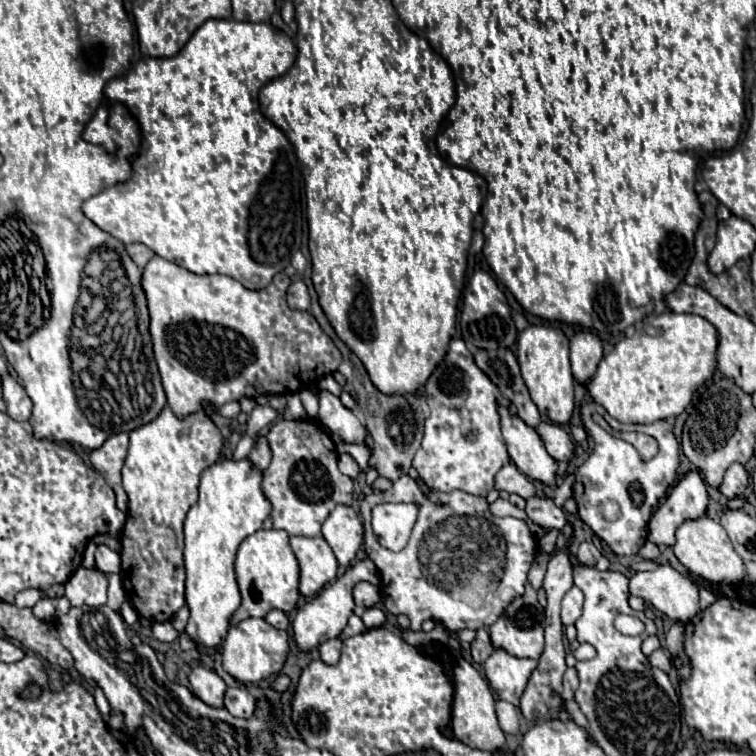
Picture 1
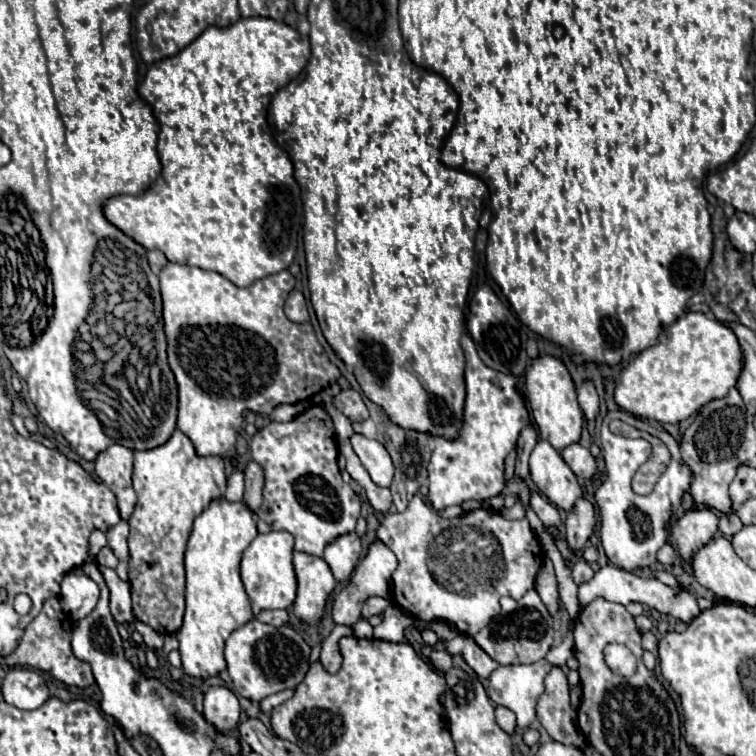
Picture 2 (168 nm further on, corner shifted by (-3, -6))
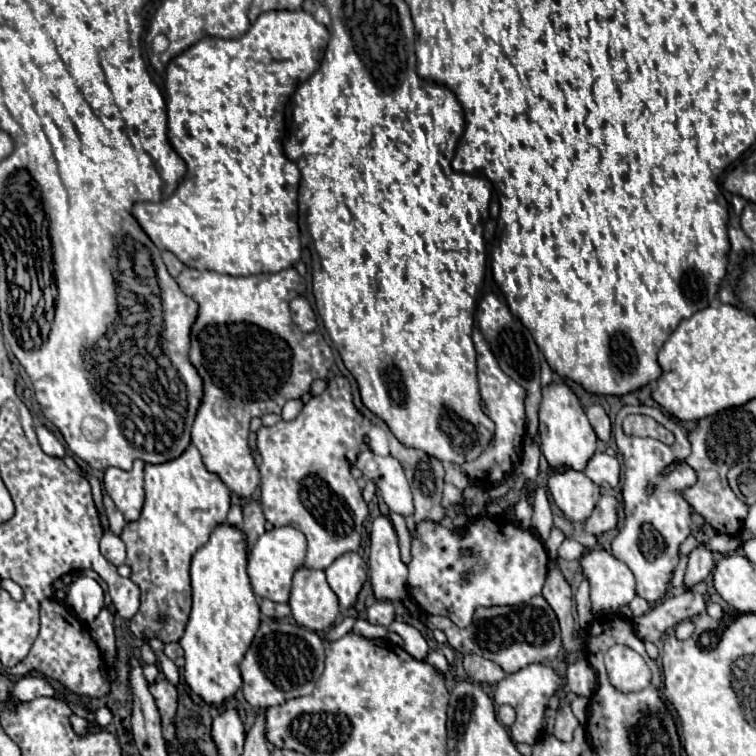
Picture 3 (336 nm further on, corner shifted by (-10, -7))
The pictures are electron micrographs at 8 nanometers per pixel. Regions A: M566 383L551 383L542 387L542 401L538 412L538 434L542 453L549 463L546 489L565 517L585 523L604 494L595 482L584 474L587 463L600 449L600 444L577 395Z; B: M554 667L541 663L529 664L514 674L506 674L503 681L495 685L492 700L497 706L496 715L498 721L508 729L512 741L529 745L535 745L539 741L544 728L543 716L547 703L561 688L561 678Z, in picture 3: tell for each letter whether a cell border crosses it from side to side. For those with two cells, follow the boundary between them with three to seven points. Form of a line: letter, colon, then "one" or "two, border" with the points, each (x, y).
A: two, border (550, 469), (552, 468), (559, 472), (575, 469), (583, 472)
B: two, border (497, 706), (499, 704), (509, 704), (514, 709), (515, 719), (507, 728)

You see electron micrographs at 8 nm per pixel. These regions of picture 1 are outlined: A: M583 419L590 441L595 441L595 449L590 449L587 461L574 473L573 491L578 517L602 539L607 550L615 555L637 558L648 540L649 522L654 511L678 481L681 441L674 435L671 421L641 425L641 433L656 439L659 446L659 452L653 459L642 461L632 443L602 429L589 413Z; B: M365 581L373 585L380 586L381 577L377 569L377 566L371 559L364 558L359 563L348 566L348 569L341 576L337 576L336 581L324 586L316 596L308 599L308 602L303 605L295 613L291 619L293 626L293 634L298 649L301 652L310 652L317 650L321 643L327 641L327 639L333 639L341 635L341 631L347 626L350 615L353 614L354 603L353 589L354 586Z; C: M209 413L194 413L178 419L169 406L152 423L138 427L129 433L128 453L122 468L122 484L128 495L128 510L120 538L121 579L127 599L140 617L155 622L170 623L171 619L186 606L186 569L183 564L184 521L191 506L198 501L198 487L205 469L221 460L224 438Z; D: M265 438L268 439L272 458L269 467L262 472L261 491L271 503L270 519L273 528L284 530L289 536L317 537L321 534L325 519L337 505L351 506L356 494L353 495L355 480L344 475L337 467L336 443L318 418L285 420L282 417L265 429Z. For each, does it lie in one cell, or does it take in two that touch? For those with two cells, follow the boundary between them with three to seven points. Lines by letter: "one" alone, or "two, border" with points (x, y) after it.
A: one
B: one
C: one
D: one

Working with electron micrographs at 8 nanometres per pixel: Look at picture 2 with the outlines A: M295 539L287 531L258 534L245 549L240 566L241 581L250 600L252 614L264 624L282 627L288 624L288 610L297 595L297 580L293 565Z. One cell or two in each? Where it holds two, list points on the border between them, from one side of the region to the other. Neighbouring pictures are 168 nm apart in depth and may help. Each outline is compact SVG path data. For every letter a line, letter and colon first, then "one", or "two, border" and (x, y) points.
A: two, border (287, 610), (284, 608), (262, 609), (254, 616)

